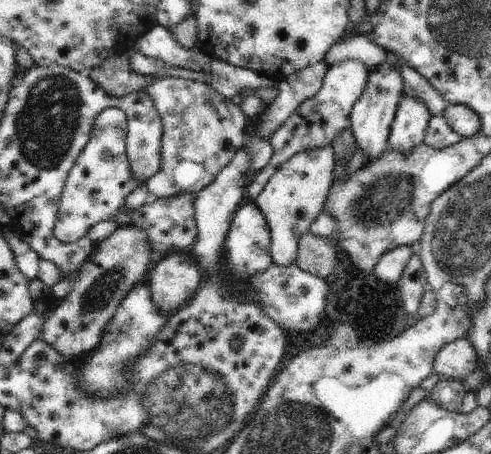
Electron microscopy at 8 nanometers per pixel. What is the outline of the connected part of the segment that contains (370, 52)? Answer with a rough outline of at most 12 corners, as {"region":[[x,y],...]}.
{"region":[[349,28],[331,45],[331,64],[358,60],[372,71],[387,51]]}

